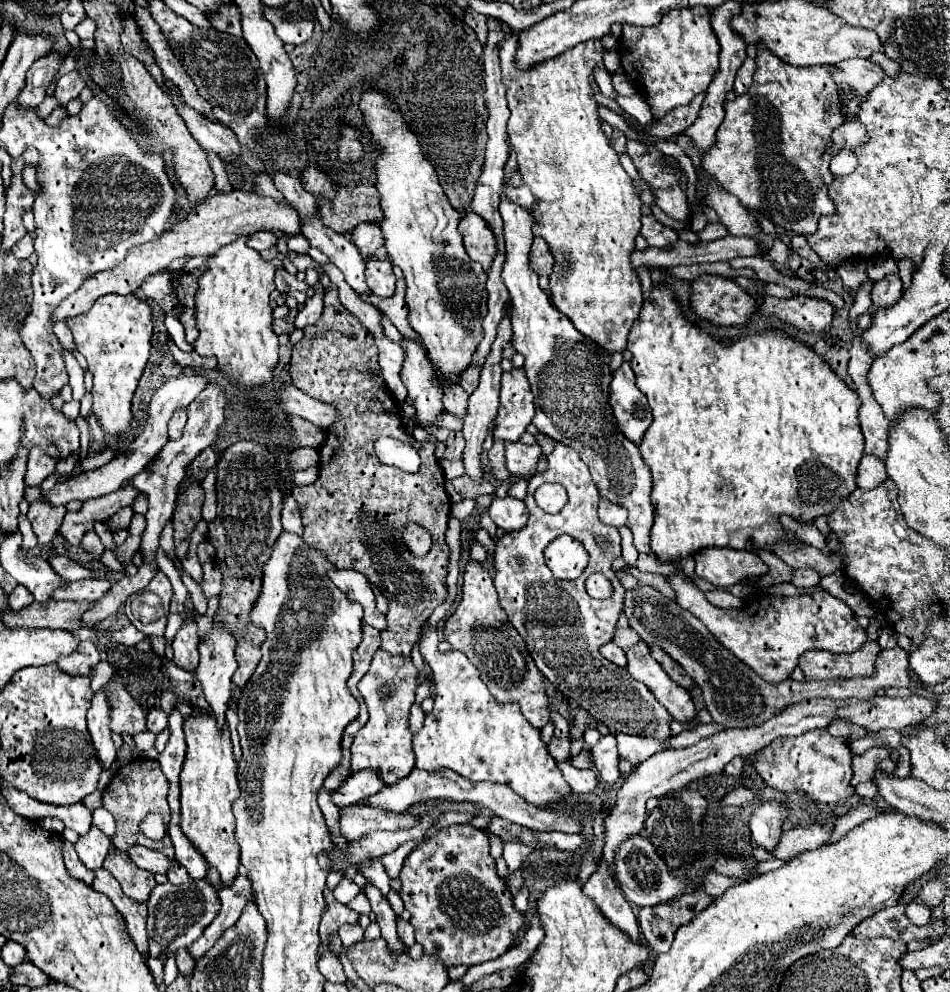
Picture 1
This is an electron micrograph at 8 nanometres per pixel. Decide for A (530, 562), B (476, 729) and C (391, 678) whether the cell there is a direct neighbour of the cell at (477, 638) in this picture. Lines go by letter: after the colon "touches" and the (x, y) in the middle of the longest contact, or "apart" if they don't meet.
A: touches (515, 628)
B: touches (490, 692)
C: apart

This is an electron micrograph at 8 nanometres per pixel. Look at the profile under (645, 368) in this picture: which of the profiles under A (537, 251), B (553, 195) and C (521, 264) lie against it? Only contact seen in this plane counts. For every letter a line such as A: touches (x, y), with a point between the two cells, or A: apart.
A: apart
B: touches (633, 323)
C: touches (650, 499)

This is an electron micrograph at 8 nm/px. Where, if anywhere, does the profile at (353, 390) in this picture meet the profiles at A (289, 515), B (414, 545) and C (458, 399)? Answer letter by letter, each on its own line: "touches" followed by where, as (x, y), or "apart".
A: touches (299, 512)
B: touches (406, 547)
C: apart

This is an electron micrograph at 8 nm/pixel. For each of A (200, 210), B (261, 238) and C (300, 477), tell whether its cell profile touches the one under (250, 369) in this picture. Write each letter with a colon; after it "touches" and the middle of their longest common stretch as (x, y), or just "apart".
A: touches (230, 242)
B: touches (250, 247)
C: apart

